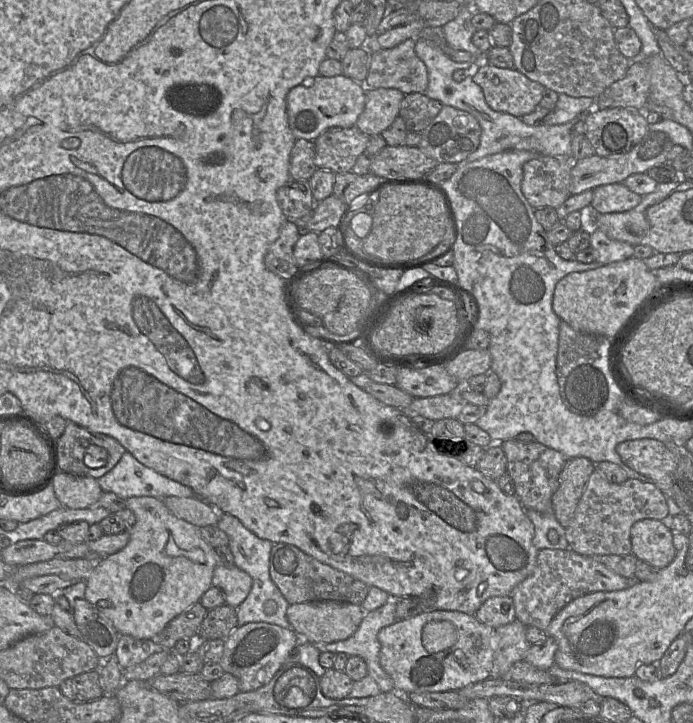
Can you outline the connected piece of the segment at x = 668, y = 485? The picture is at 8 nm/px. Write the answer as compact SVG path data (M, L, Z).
M650 438L627 440L616 446L616 452L623 463L649 478L666 498L675 501L675 458L663 442Z

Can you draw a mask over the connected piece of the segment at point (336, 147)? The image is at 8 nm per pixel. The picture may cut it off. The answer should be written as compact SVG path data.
M355 125L325 130L314 141L316 166L335 174L351 172L357 158L365 152L370 137Z

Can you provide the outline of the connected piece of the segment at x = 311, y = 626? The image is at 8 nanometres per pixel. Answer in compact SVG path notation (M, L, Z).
M321 601L290 604L287 608L286 616L298 636L303 637L314 645L321 645L351 637L359 628L365 613L359 604Z

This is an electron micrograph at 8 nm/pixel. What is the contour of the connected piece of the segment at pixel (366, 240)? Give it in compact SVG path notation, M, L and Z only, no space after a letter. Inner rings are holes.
M391 185L387 186L381 191L377 201L373 205L365 208L359 209L357 208L357 210L354 210L354 217L349 225L349 236L346 236L345 241L351 250L353 250L358 255L367 258L381 260L385 262L414 262L429 258L421 257L431 252L442 241L446 233L446 230L447 230L446 204L444 203L443 198L439 193L421 185L402 185L402 186Z

